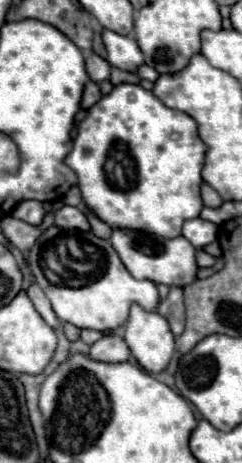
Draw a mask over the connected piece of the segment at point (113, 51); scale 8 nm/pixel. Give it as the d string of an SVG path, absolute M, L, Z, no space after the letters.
M103 30L103 42L107 48L107 62L111 66L135 74L137 68L143 64L143 56L135 38Z

